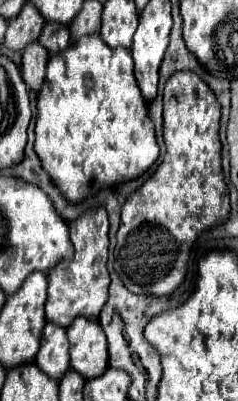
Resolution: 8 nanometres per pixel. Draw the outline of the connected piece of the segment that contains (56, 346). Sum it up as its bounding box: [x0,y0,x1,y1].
[35,323,69,381]

